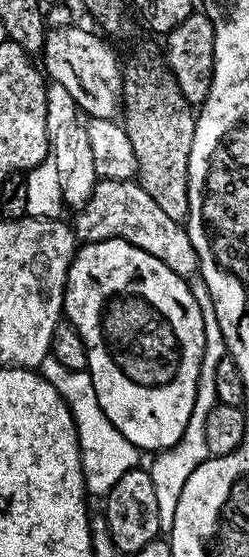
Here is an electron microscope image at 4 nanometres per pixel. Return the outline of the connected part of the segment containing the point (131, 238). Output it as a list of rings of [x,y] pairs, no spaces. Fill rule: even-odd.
[[[102,179],[74,215],[77,216],[71,219],[71,226],[78,240],[94,243],[122,239],[151,253],[151,257],[159,257],[159,261],[176,275],[193,277],[198,274],[197,254],[189,240],[188,230],[182,224],[180,227],[170,212],[159,209],[159,205],[151,201],[151,193],[144,191],[140,182]]]

